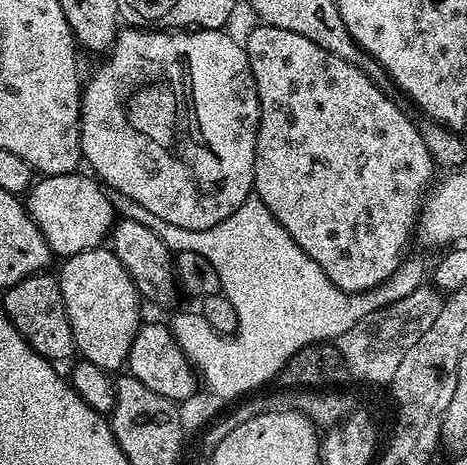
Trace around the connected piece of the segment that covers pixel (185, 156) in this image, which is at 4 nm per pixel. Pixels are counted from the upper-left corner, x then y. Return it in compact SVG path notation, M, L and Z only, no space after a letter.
M124 27L117 32L116 42L112 44L110 52L107 54L104 66L93 75L92 78L87 78L86 84L82 89L82 96L80 99L80 151L86 165L89 165L91 172L109 190L117 189L122 191L122 195L130 195L130 199L135 199L137 203L142 203L142 207L147 207L154 215L158 215L158 219L166 219L166 223L174 223L174 227L186 227L190 231L198 231L206 227L214 227L214 223L222 223L222 219L227 217L237 216L241 212L240 209L244 205L244 200L249 196L253 196L254 190L252 184L254 183L254 155L256 154L256 136L258 135L258 127L260 126L260 104L258 103L258 95L256 94L256 84L254 83L254 75L250 71L250 63L248 56L244 50L243 44L239 40L228 34L228 31L221 31L218 29L197 29L195 31L153 31L150 29L134 29L131 27Z

